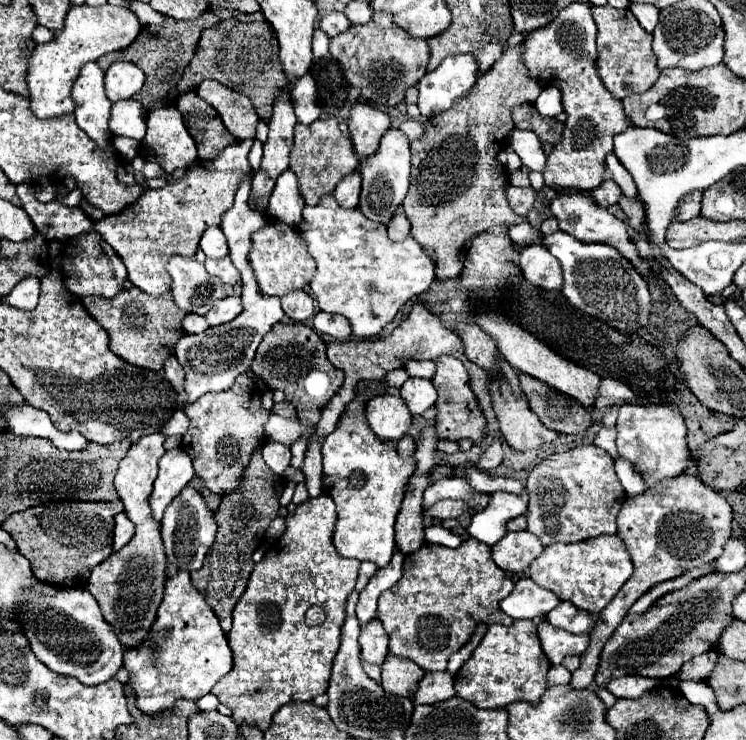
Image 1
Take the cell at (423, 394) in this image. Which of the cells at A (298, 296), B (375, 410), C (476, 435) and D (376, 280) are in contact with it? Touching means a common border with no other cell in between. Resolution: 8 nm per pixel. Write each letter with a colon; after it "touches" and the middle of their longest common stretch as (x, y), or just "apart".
A: apart
B: touches (406, 405)
C: touches (436, 391)
D: apart

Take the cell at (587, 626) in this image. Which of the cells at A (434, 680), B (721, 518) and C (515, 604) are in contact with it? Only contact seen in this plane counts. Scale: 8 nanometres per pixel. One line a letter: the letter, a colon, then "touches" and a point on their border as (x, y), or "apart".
A: apart
B: touches (596, 624)
C: touches (552, 609)

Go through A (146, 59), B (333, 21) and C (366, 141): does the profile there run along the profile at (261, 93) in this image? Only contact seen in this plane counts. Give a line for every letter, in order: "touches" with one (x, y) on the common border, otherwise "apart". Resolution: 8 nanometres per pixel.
A: touches (192, 57)
B: apart
C: apart

